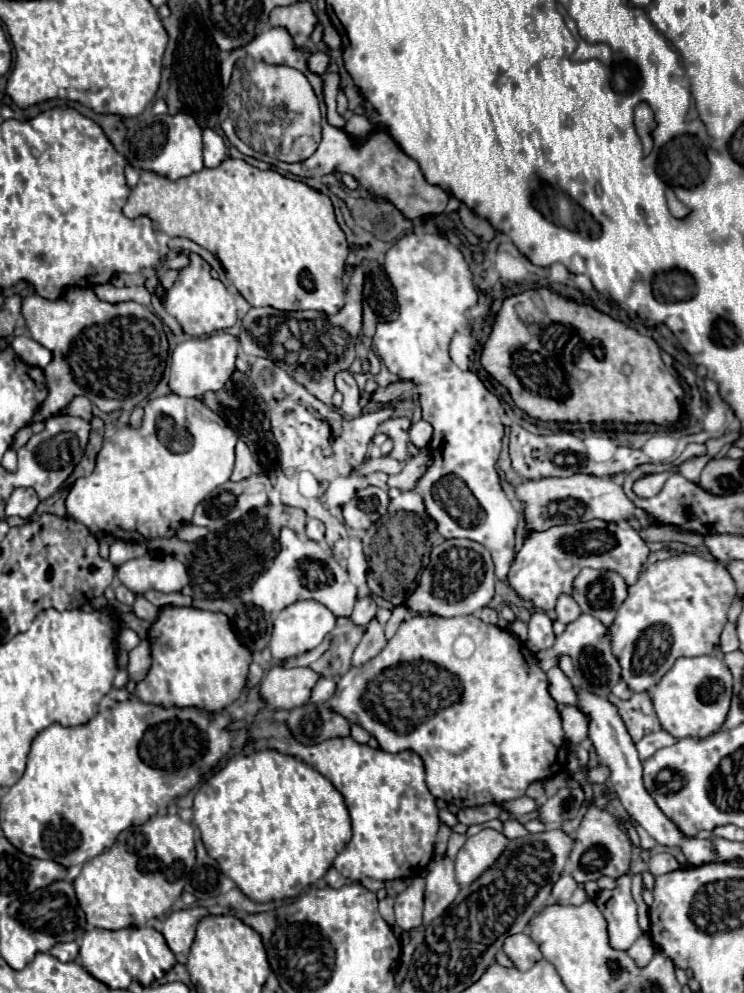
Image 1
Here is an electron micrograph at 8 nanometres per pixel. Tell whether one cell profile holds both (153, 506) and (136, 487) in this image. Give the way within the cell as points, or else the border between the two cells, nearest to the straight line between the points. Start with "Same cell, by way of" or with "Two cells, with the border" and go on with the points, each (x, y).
Same cell, by way of (148, 495)

